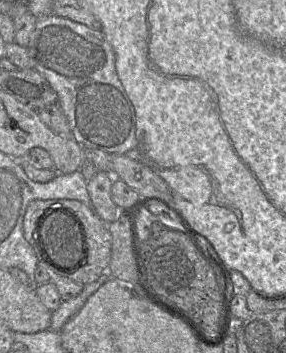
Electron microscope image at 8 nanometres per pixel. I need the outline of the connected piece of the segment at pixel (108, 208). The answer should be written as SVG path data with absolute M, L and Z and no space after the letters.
M98 171L97 174L87 182L87 191L93 209L99 218L107 224L117 220L121 210L112 200L112 183L113 175L101 171Z

